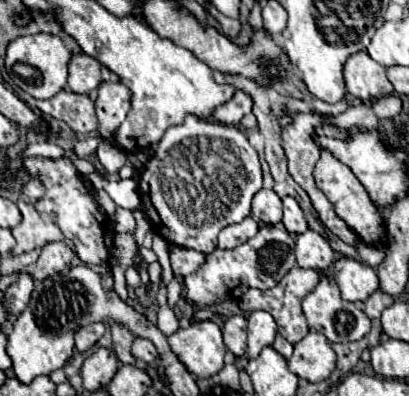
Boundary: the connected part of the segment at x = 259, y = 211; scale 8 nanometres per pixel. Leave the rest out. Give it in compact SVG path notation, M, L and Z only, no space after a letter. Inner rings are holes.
M262 188L252 200L252 218L270 226L282 222L282 202L274 190Z

